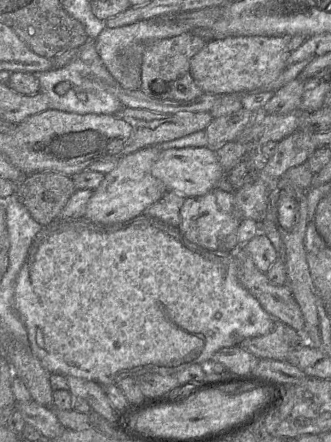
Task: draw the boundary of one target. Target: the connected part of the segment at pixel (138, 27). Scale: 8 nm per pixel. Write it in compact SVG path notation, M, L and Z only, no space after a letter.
M159 17L114 28L105 28L94 40L100 58L115 81L123 88L135 90L141 86L141 62L143 52L150 43L172 38L185 32L168 17Z

